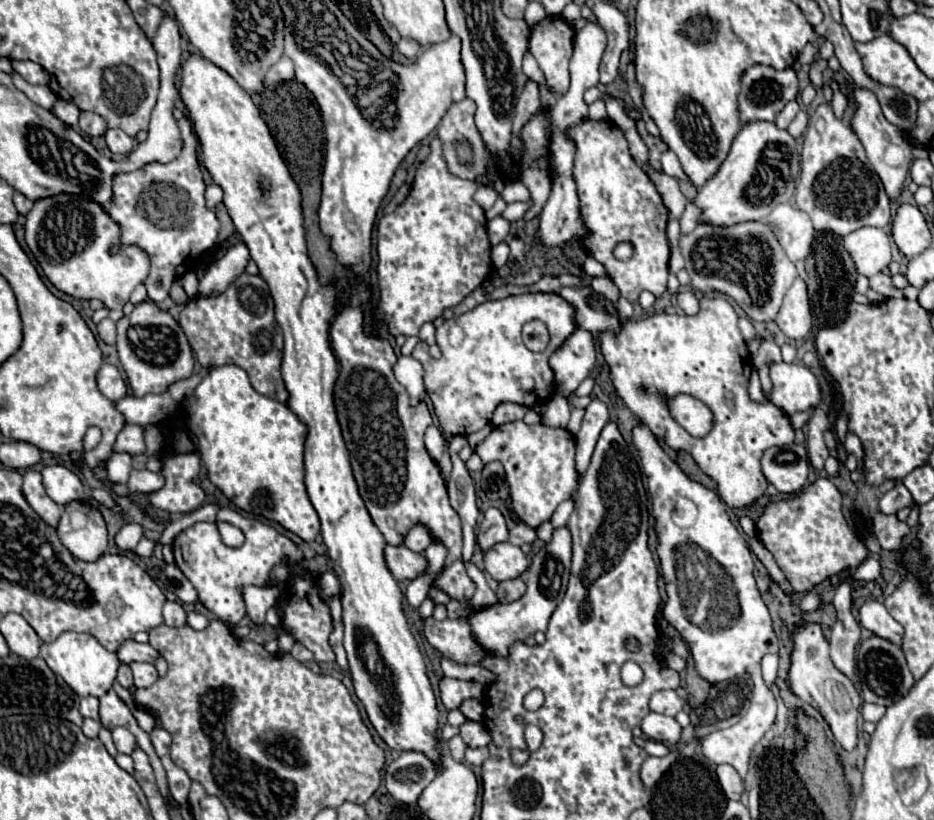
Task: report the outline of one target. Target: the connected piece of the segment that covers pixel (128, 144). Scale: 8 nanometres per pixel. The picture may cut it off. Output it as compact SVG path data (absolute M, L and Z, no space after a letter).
M107 130L105 142L113 154L129 154L133 150L133 138L129 138L123 130Z

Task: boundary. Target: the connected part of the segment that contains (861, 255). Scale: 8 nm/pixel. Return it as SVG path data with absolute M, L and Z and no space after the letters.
M859 228L847 234L843 244L853 258L857 272L867 278L887 270L891 262L891 240L881 228Z

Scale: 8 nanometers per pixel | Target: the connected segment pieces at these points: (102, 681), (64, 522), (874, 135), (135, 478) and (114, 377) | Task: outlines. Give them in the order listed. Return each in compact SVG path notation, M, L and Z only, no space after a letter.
M63 632L57 640L41 644L41 658L79 696L97 696L97 698L101 698L111 688L117 668L121 664L115 652L105 650L93 636L79 634L79 632Z
M93 508L93 516L89 514L89 520L83 528L75 530L69 522L69 510L63 512L59 526L57 526L57 536L61 544L79 560L93 562L97 560L105 550L107 550L107 528L101 512Z
M853 84L851 88L845 90L845 96L853 104L851 128L857 134L857 138L861 140L861 144L863 144L863 148L867 152L867 158L869 158L871 166L875 168L875 172L879 174L879 178L881 178L881 182L883 182L889 198L895 200L901 194L905 176L907 176L909 166L913 162L911 144L903 138L903 132L897 126L893 126L891 122L885 120L885 116L881 112L881 106L879 106L879 100L877 100L877 96L871 90Z
M133 470L127 482L127 488L133 494L147 494L159 490L161 486L163 486L163 476L149 470Z
M103 364L97 372L97 386L99 386L99 392L109 398L109 400L119 400L127 394L127 386L119 374L119 370L111 364Z

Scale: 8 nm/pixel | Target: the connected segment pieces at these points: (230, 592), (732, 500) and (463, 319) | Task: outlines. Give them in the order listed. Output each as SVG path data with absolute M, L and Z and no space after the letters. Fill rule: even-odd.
M221 508L217 514L217 520L235 524L245 534L245 544L241 548L229 548L221 542L221 536L217 532L215 524L209 522L197 522L177 534L175 538L175 564L183 568L183 574L191 580L199 594L199 602L219 620L237 624L245 616L245 604L241 598L241 588L255 584L265 586L271 568L281 562L283 556L289 558L289 564L295 564L303 558L301 550L283 534L279 534L269 524L263 524L261 520L247 518L235 510Z
M701 298L701 312L697 316L655 314L639 322L623 324L623 330L615 336L609 332L599 334L601 352L611 370L611 380L617 394L627 408L669 448L685 450L693 456L697 466L711 476L719 486L719 496L729 508L751 508L757 498L767 492L767 480L761 472L761 456L771 446L785 446L793 442L793 426L789 416L775 404L755 404L749 400L747 382L751 374L751 354L737 328L737 314L733 306L723 298ZM679 394L699 398L713 412L713 428L705 438L693 438L673 420L667 400Z
M521 294L521 296L507 296L503 300L483 302L477 308L461 314L457 318L445 320L443 326L437 328L437 344L441 348L441 358L433 360L429 356L429 348L425 342L419 342L413 350L413 358L417 358L425 368L425 386L429 398L435 406L435 414L441 422L441 430L445 434L471 434L485 428L491 422L493 410L503 402L515 402L521 406L531 408L533 404L545 404L555 394L555 374L549 368L551 354L577 330L575 322L575 306L565 302L559 294ZM531 320L545 320L551 340L545 352L529 352L521 340L523 324Z

